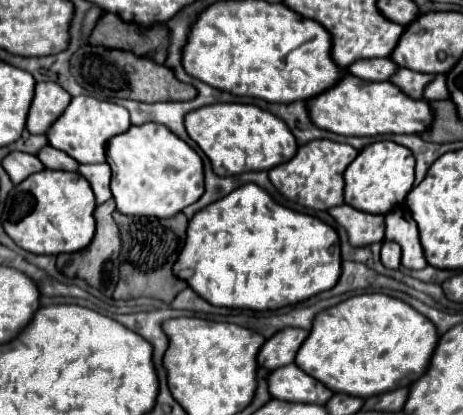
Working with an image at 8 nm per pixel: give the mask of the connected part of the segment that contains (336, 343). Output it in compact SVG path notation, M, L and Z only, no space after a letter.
M360 294L320 312L314 318L310 338L302 344L302 350L298 350L296 364L300 364L306 374L318 378L324 386L330 386L334 392L370 398L416 382L428 370L438 338L440 336L434 324L428 322L426 316L418 314L418 310L414 310L410 304L386 294Z

